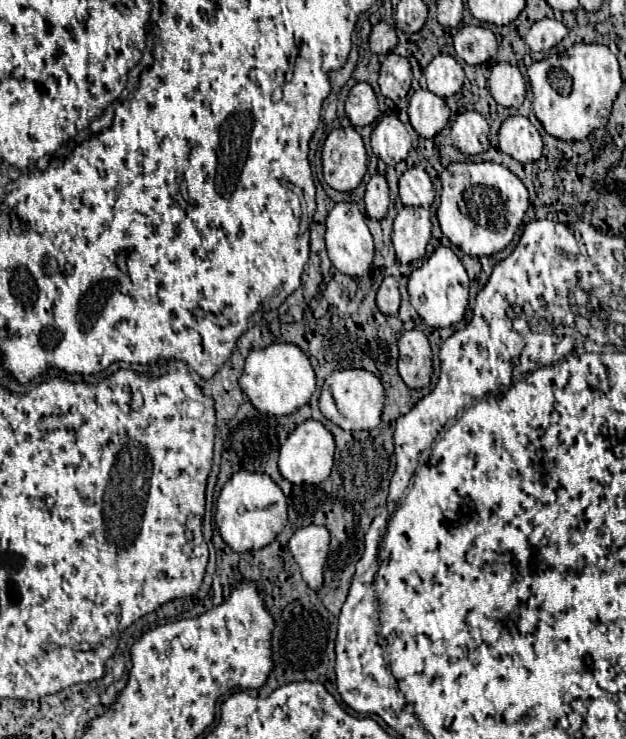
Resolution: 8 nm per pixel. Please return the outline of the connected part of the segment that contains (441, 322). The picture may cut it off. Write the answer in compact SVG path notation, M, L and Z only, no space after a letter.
M447 246L435 248L433 254L419 268L411 272L407 288L411 296L411 306L431 328L453 326L465 314L467 296L469 296L469 278L461 260Z

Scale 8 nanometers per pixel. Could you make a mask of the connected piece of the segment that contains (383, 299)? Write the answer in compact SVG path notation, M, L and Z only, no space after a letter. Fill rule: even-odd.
M387 276L377 290L377 306L383 314L397 314L399 310L399 288L393 276Z

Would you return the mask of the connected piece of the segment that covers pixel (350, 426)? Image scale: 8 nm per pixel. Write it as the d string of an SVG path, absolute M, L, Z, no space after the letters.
M351 368L351 370L335 370L327 376L321 396L319 396L319 410L325 418L333 424L341 426L343 430L371 430L381 422L381 410L385 402L385 390L379 378L365 368Z

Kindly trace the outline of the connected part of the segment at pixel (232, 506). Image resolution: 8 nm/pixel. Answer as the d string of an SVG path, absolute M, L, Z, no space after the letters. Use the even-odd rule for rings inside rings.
M239 470L235 472L229 482L223 486L219 498L217 498L217 528L221 538L235 550L235 552L247 552L247 550L257 550L273 542L275 534L283 530L287 522L287 498L281 492L281 488L267 476L265 472L247 472Z

